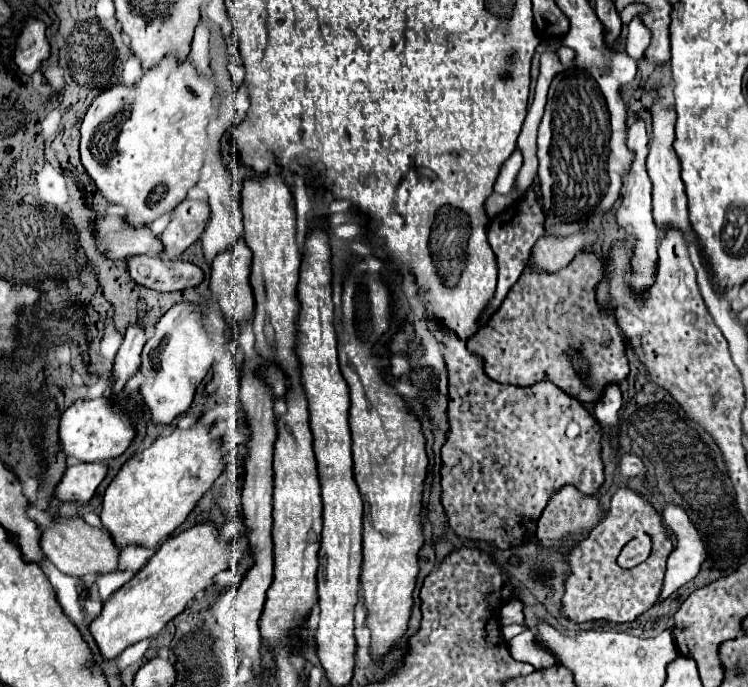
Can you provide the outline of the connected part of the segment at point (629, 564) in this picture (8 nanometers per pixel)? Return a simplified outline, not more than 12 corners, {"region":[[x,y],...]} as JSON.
{"region":[[641,533],[623,547],[617,561],[633,569],[651,553],[649,535]]}

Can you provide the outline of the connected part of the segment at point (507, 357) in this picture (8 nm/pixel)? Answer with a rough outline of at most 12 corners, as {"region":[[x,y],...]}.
{"region":[[605,261],[525,267],[467,339],[497,383],[595,405],[629,375]]}

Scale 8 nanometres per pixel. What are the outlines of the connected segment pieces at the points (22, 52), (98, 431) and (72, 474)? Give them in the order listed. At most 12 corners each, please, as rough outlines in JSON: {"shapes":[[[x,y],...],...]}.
{"shapes":[[[29,19],[15,49],[25,75],[51,55],[45,23]],[[111,397],[83,399],[63,415],[63,451],[107,461],[135,439]],[[105,463],[67,467],[59,501],[89,503],[107,475]]]}

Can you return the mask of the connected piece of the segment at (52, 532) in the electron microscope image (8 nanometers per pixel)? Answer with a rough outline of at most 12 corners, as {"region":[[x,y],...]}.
{"region":[[81,517],[41,527],[45,557],[69,577],[117,571],[107,531]]}

